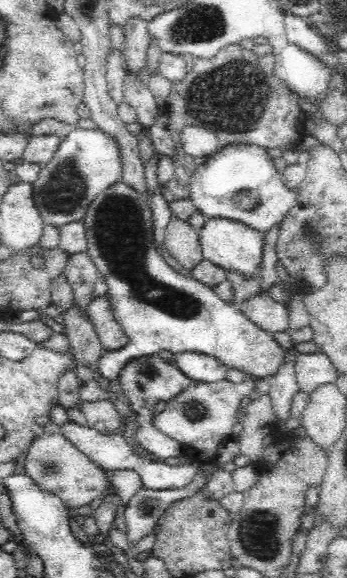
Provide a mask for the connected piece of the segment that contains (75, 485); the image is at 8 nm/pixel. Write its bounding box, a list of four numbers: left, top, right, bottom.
[24,432,106,510]

